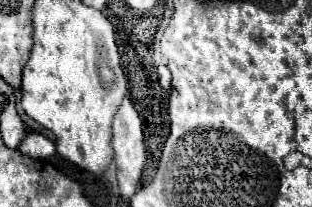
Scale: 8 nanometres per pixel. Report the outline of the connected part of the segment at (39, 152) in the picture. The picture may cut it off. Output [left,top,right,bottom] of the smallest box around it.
[19,133,57,159]

